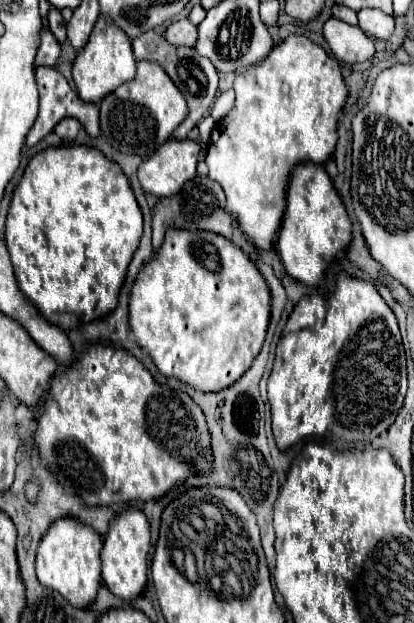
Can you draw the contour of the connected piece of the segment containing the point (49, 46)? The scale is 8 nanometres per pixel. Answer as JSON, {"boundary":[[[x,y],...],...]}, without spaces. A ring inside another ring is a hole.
{"boundary":[[[48,28],[40,30],[40,48],[36,52],[36,66],[54,66],[60,56],[60,44]]]}

